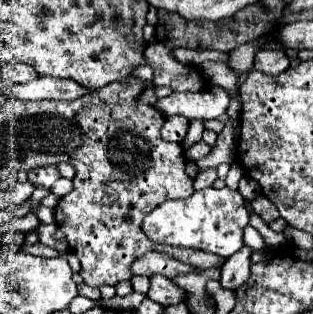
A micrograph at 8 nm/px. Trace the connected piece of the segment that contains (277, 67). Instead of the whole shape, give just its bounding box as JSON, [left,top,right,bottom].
[253,49,289,75]

